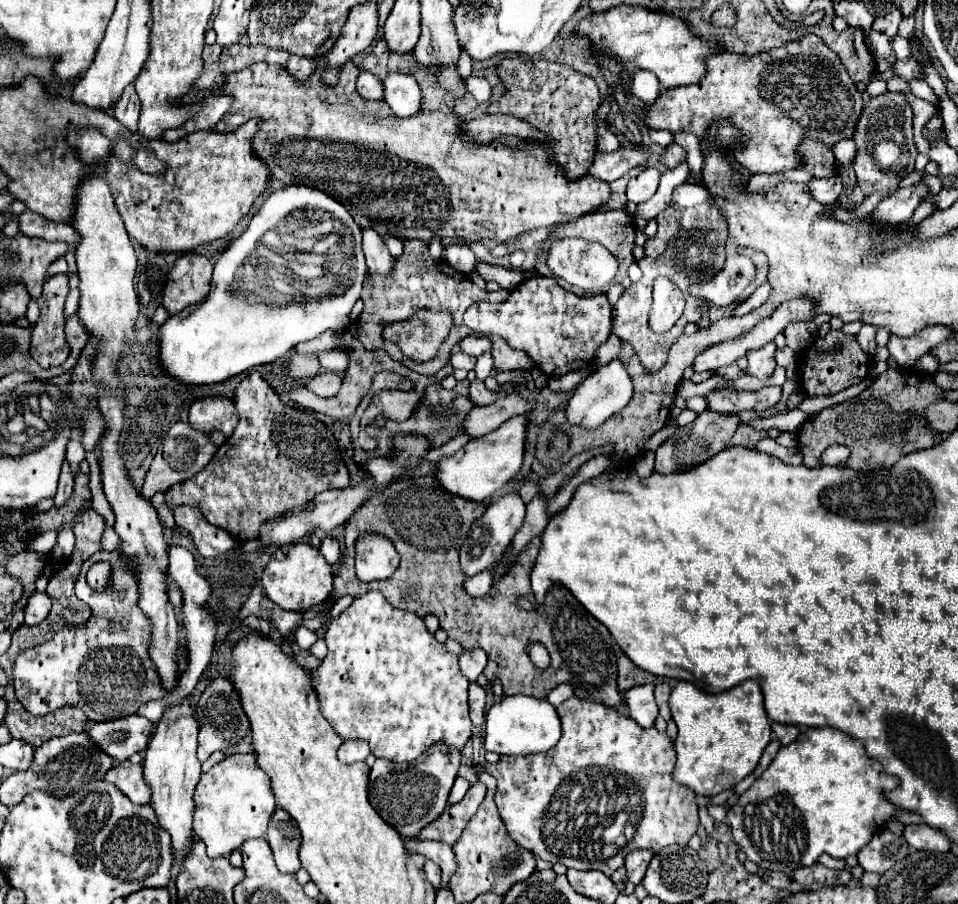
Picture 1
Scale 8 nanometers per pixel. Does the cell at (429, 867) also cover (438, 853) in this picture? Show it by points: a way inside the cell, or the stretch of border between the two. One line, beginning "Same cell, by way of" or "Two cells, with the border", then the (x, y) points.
Two cells, with the border (427, 859), (431, 860), (432, 862), (434, 862), (434, 864), (437, 864), (441, 868), (441, 888)

